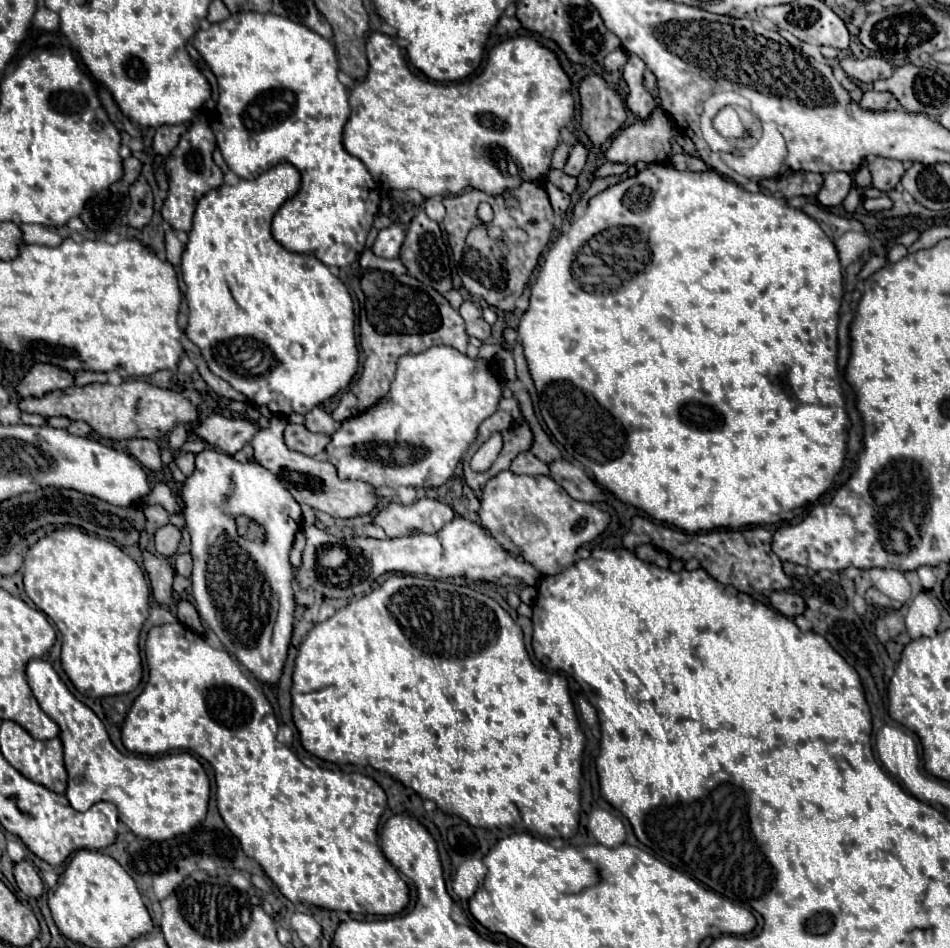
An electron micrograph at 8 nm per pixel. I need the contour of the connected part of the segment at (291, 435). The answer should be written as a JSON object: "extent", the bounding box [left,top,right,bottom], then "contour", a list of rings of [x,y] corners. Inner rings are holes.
{"extent":[285,424,329,456],"contour":[[[287,424],[285,428],[285,444],[287,448],[301,452],[305,456],[317,456],[325,450],[329,442],[327,434],[311,434],[305,426],[299,424]]]}

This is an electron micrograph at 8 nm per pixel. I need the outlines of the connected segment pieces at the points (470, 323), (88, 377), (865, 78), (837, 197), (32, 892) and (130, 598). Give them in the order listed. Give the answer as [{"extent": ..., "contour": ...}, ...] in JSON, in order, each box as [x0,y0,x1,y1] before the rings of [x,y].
[{"extent":[459,302,491,340],"contour":[[[463,302],[459,314],[465,320],[465,330],[469,336],[475,336],[479,340],[487,340],[491,336],[491,326],[485,322],[481,310],[473,302]]]},{"extent":[75,372,107,386],"contour":[[[79,372],[75,378],[77,386],[85,386],[91,382],[107,382],[107,374],[99,374],[99,372]]]},{"extent":[839,56,893,84],"contour":[[[869,56],[865,60],[841,58],[839,64],[849,78],[853,78],[857,82],[863,82],[863,84],[871,84],[875,80],[889,78],[893,74],[893,66],[879,56]]]},{"extent":[815,172,853,208],"contour":[[[831,172],[825,176],[823,188],[819,190],[819,194],[815,198],[821,206],[835,208],[845,200],[851,186],[853,186],[853,178],[847,172]]]},{"extent":[13,860,43,898],"contour":[[[27,860],[17,862],[13,868],[13,874],[15,874],[15,882],[23,894],[33,896],[33,898],[39,898],[43,894],[43,882]]]},{"extent":[23,528,149,698],"contour":[[[57,528],[27,550],[23,562],[23,586],[35,606],[59,628],[63,638],[61,668],[81,694],[91,698],[115,696],[131,692],[139,684],[139,632],[149,616],[149,586],[137,562],[119,546],[79,528]]]}]

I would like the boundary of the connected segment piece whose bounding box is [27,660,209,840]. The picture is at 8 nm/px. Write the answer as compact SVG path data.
M31 660L27 664L27 680L29 686L43 708L43 712L59 726L61 742L63 742L63 756L65 756L65 768L69 774L69 784L67 784L67 800L71 806L79 812L89 810L95 802L111 802L118 810L119 819L125 823L132 833L139 838L147 840L169 840L173 836L185 834L191 828L195 828L207 814L207 802L209 802L209 778L199 764L197 758L193 758L189 752L179 752L179 754L165 754L165 756L127 756L121 754L109 740L107 730L103 722L95 716L91 708L81 704L69 688L63 684L59 674L53 670L53 666L45 660Z

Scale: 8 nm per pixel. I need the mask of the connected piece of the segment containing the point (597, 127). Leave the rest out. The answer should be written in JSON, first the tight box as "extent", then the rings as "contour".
{"extent":[579,76,627,146],"contour":[[[587,76],[579,84],[581,128],[595,146],[601,146],[625,122],[627,112],[621,96],[609,90],[601,76]]]}

